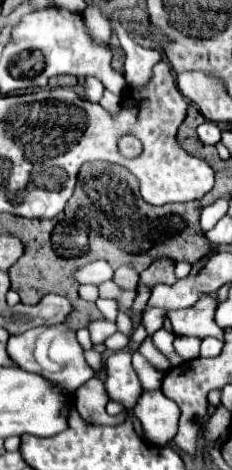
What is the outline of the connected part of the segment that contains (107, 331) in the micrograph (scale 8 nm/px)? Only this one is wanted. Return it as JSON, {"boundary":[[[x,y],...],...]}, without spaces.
{"boundary":[[[97,319],[97,321],[91,321],[87,325],[87,329],[91,333],[93,343],[103,343],[109,335],[113,335],[117,331],[117,325],[113,321],[107,321],[107,319]]]}

